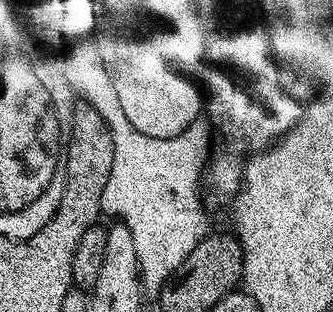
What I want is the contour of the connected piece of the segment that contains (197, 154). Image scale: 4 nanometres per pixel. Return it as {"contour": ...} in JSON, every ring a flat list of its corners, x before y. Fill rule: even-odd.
{"contour":[[91,36,91,38,81,38,73,47,68,47,67,53,64,55,65,70,69,73,69,82,73,86,74,95,80,101,87,103,91,108,95,108,95,112,99,112,99,116,103,116,103,120,111,128,111,140,115,144,115,164,111,164,111,176,107,176,107,188,103,188,103,200,101,201,102,211,106,215,110,214,113,220,119,219,120,225,131,228,131,236,135,239,137,245,137,263,141,269,141,284,146,295,153,294,153,296,160,295,161,289,165,287,166,282,169,281,170,277,177,273,177,269,183,264,183,260,187,260,187,256,193,250,195,244,199,244,202,238,207,233,207,227,205,227,205,210,201,207,201,182,203,186,203,175,207,170,207,159,210,157,209,154,209,134,211,138,211,127,208,121,198,120,184,130,179,136,174,138,152,138,147,136,143,132,139,132,135,128,135,124,131,124,131,120,127,120,123,116,123,108,119,104,119,100,115,96,113,91,113,85,109,83,109,77,107,76,107,68,103,68,103,52,99,52,97,47,97,38]]}

